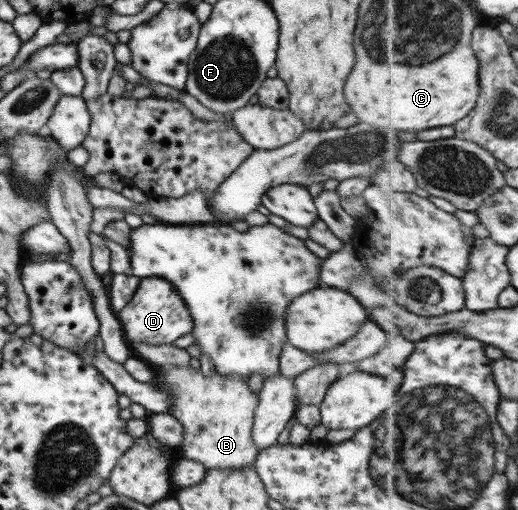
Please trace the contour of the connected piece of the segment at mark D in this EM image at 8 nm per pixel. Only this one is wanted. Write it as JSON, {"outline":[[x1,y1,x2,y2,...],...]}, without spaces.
{"outline":[[159,276,140,279,139,286,131,301,116,313,122,324,127,341,145,342,145,344,172,344,175,339,185,336,193,329,193,318,169,280]]}

